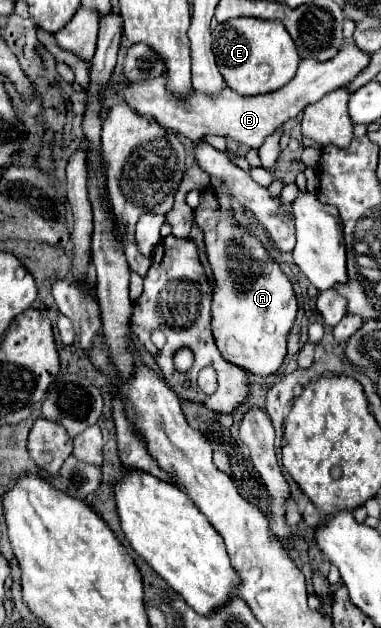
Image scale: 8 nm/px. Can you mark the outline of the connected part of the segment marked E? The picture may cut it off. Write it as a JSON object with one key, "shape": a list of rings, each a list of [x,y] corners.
{"shape":[[[235,18],[219,24],[213,32],[213,52],[217,66],[227,82],[237,94],[255,96],[279,90],[291,76],[295,76],[299,66],[299,54],[289,32],[279,24],[279,20],[259,20],[259,18]]]}

